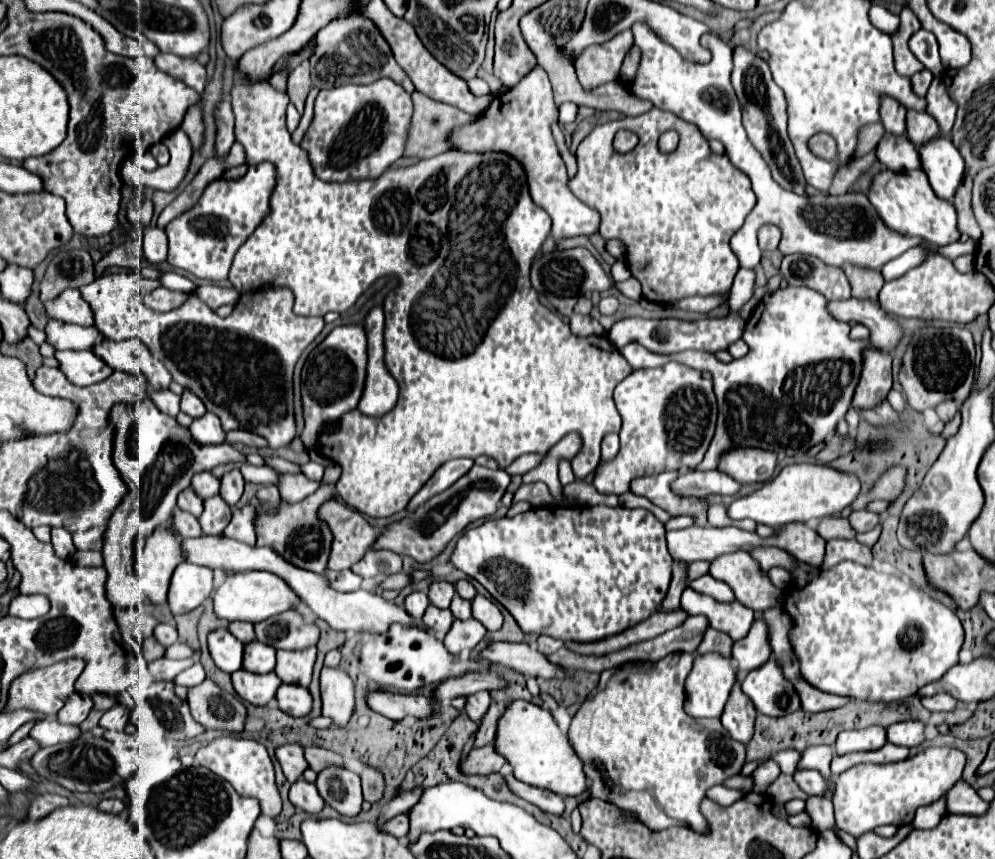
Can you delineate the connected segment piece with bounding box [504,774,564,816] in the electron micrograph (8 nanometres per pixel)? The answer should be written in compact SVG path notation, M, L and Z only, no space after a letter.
M504 774L504 776L506 776L506 782L510 784L510 788L514 788L514 792L518 796L522 796L524 800L528 800L530 804L536 804L544 812L550 812L550 814L556 814L556 816L564 814L564 798L562 796L558 796L550 790L542 790L542 788L524 784L524 782L516 780L512 774Z

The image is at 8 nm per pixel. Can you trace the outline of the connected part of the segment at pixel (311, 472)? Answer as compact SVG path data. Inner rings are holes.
M306 462L306 464L302 464L302 474L306 474L310 480L322 480L322 476L324 476L324 466L320 466L320 464L316 464L316 462Z

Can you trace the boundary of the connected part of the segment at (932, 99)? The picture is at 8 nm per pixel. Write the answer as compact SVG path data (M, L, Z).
M934 78L932 86L926 94L926 100L928 100L926 112L936 118L938 126L942 128L942 134L950 136L952 126L954 126L954 116L956 116L956 104L950 100L944 84L938 78Z

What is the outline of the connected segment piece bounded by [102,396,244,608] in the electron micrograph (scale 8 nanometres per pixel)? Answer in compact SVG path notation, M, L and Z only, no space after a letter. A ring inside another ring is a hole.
M150 396L142 400L138 406L126 402L114 404L108 420L110 426L114 428L112 460L128 486L128 494L122 500L122 504L114 510L114 516L108 522L108 536L112 538L114 544L110 548L102 548L104 568L108 570L106 592L114 608L142 608L142 594L138 594L134 576L134 560L130 560L134 556L132 538L136 538L140 528L144 530L158 528L172 516L178 494L192 484L194 474L212 470L218 464L240 462L244 460L244 456L226 442L216 446L198 446L190 430L180 426L176 418L160 412L150 400ZM134 422L136 422L136 448L134 448ZM130 590L134 590L134 594L128 594Z

